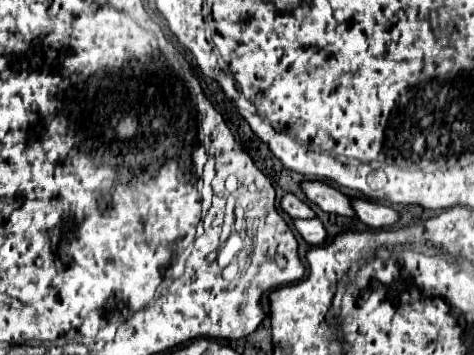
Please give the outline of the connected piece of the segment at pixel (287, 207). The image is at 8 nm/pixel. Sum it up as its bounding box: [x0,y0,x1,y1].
[280,194,314,218]

